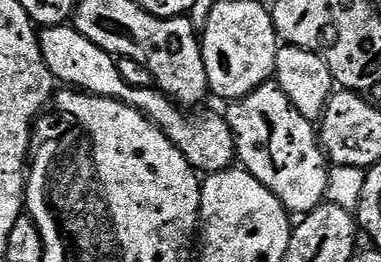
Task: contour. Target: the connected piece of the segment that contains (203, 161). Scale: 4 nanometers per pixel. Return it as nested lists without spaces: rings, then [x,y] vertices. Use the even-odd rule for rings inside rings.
[[[74,24],[49,25],[40,28],[38,34],[41,55],[56,82],[84,93],[91,93],[94,97],[113,97],[134,109],[142,110],[155,125],[169,135],[171,141],[185,155],[185,159],[189,159],[189,163],[197,171],[210,175],[220,173],[222,169],[230,169],[236,164],[235,136],[222,112],[188,111],[172,101],[158,87],[142,89],[125,83],[119,73],[116,58],[97,47],[97,43],[85,39],[85,35],[81,35],[81,31],[77,31]]]

